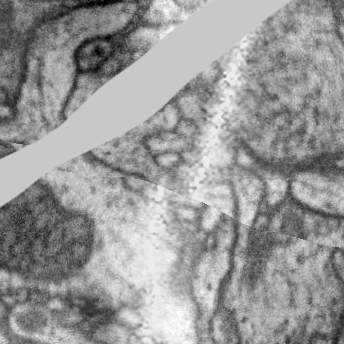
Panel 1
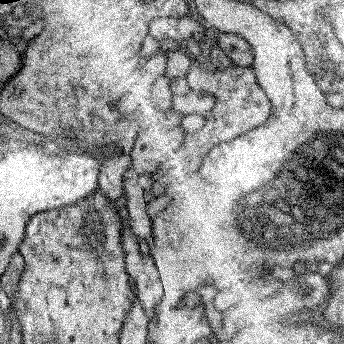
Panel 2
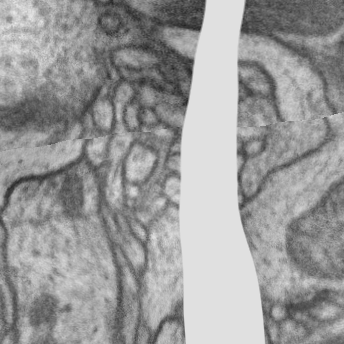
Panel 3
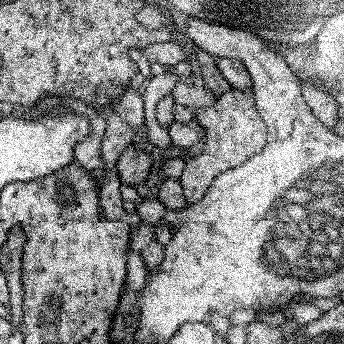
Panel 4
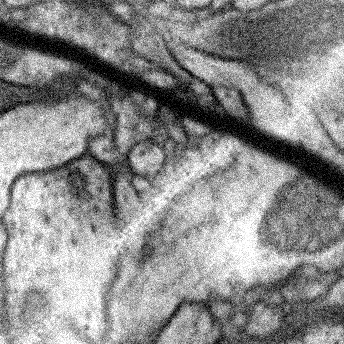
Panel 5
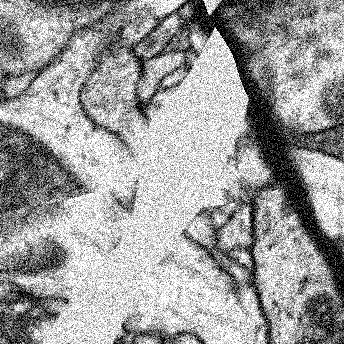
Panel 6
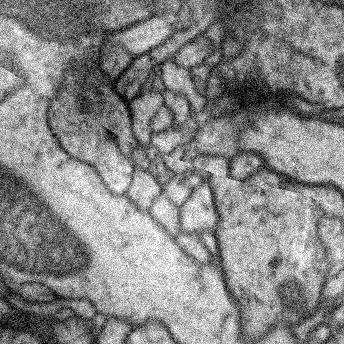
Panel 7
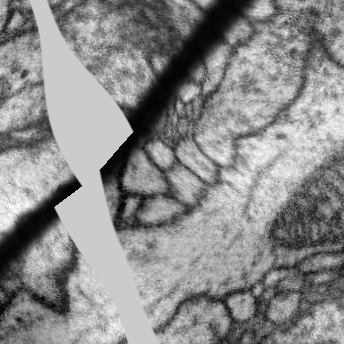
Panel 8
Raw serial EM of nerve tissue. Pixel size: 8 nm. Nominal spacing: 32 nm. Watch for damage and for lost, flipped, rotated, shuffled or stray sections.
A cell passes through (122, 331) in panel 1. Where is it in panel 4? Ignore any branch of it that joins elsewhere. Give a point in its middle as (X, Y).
(261, 339)

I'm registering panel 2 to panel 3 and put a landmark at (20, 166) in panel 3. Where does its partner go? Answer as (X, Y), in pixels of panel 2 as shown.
(33, 198)

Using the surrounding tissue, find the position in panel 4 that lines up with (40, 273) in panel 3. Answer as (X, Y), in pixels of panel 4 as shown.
(52, 275)

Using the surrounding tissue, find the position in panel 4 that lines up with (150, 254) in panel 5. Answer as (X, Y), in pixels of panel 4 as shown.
(150, 280)

